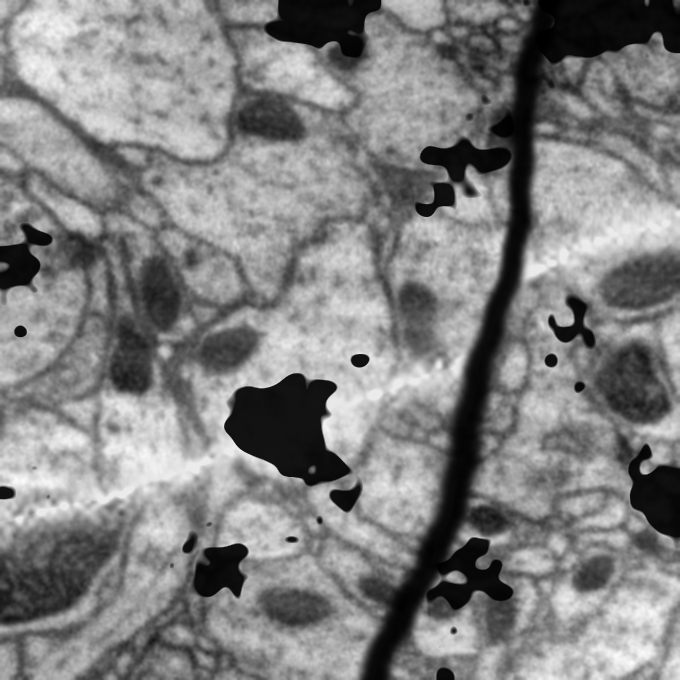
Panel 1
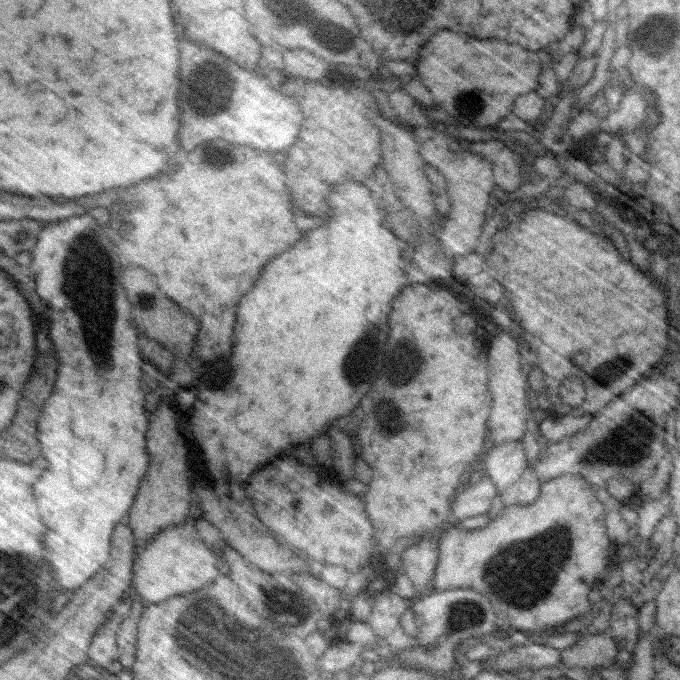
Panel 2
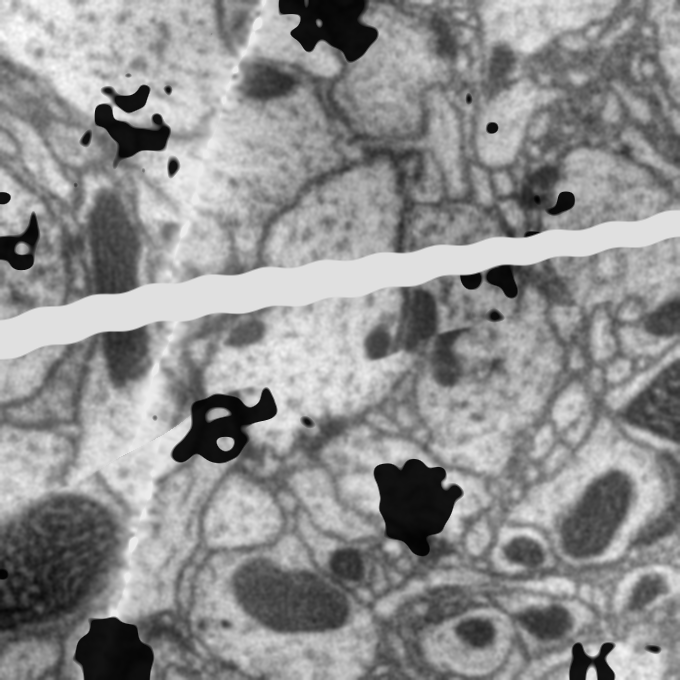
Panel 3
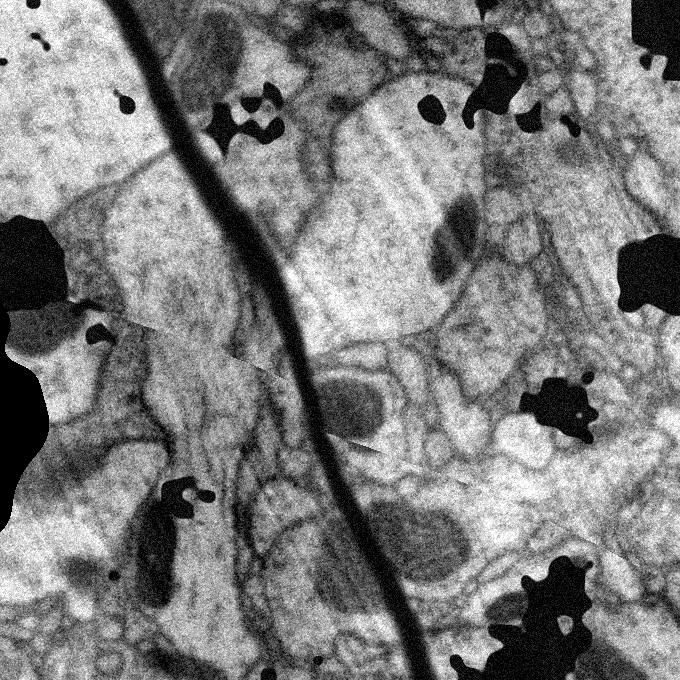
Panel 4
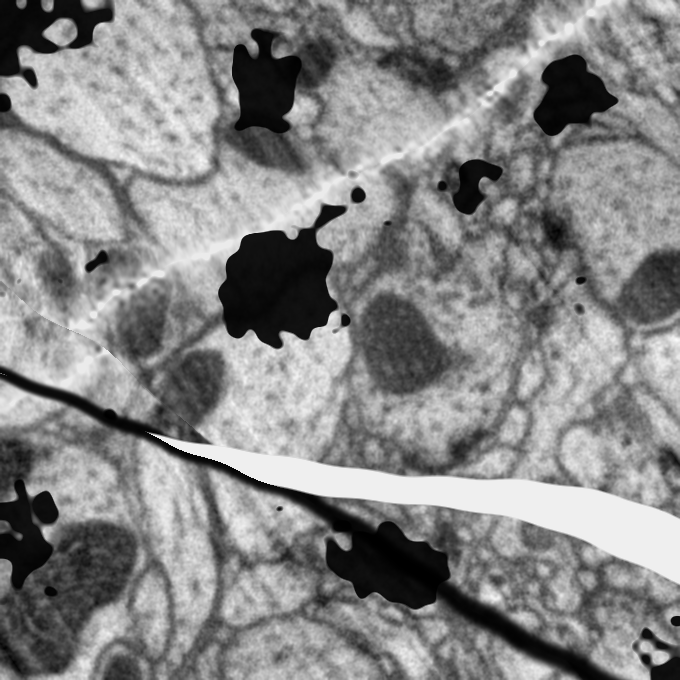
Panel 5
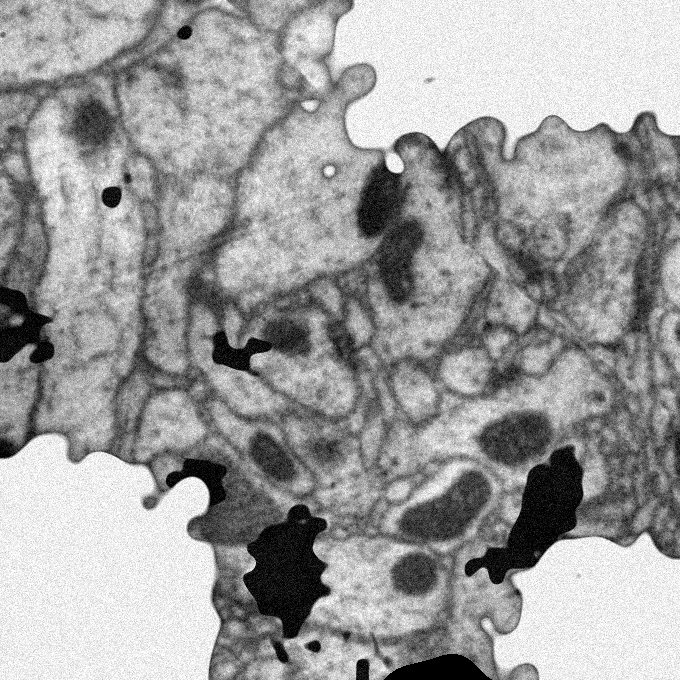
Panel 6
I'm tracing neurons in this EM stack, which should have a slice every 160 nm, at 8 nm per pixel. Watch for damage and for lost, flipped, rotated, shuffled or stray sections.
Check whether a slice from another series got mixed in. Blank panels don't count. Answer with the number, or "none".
none

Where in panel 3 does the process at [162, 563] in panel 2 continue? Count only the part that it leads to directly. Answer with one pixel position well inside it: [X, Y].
[240, 515]

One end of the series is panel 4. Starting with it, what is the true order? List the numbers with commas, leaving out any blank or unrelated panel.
4, 6, 2, 3, 1, 5

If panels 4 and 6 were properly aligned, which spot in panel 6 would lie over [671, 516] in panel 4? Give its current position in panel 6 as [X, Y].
[588, 459]

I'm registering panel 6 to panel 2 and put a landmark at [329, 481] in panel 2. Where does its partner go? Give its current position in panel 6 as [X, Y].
[336, 356]

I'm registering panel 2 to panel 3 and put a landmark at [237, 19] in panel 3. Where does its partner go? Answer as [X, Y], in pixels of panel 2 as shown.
[208, 88]

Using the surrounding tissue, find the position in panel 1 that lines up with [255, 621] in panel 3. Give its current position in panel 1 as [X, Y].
[257, 615]

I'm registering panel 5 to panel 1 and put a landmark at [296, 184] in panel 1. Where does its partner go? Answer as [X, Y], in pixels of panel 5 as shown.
[259, 196]

